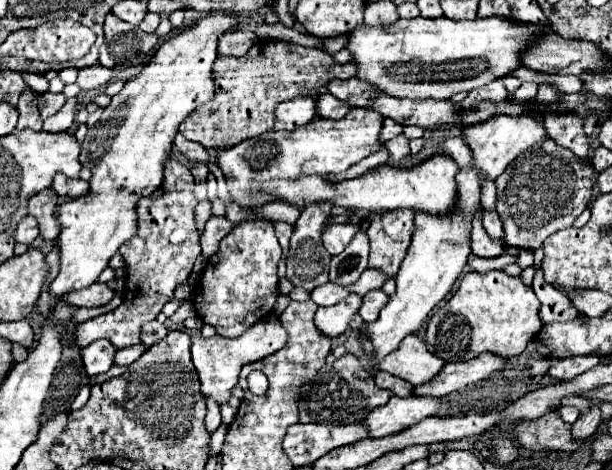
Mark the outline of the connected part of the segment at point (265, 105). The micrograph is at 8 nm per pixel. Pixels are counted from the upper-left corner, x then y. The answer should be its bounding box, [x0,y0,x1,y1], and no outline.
[179,41,357,149]

